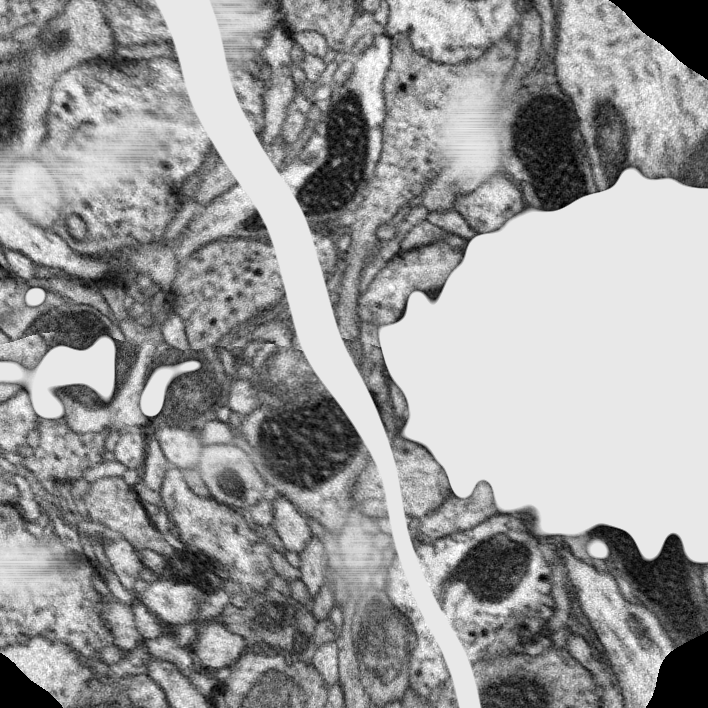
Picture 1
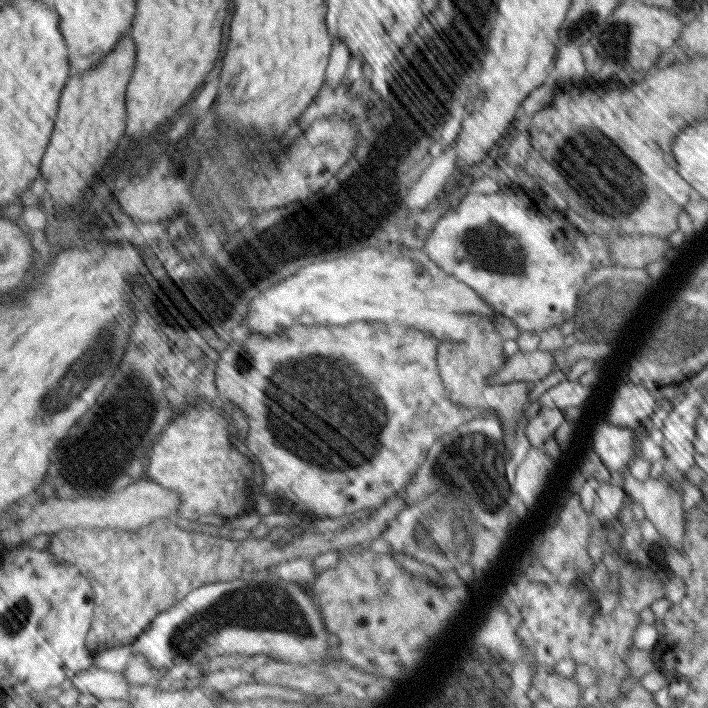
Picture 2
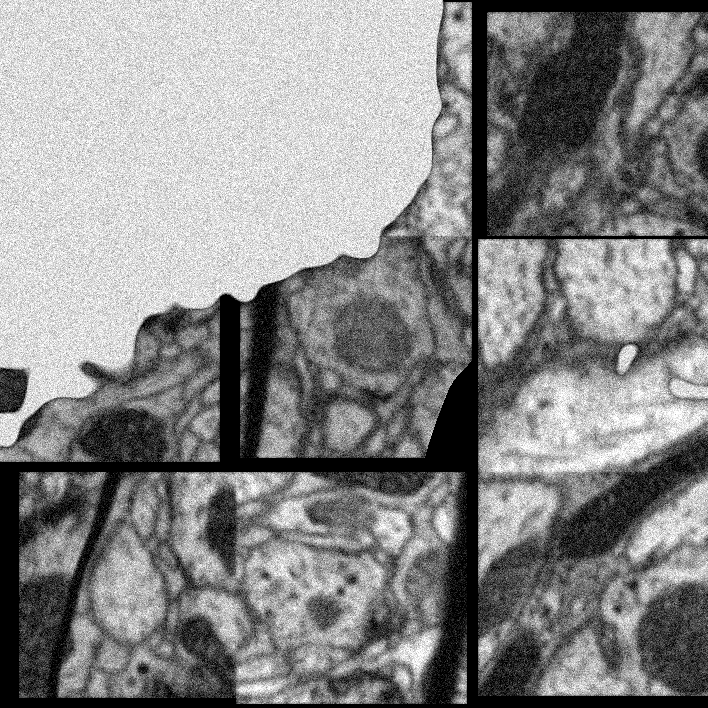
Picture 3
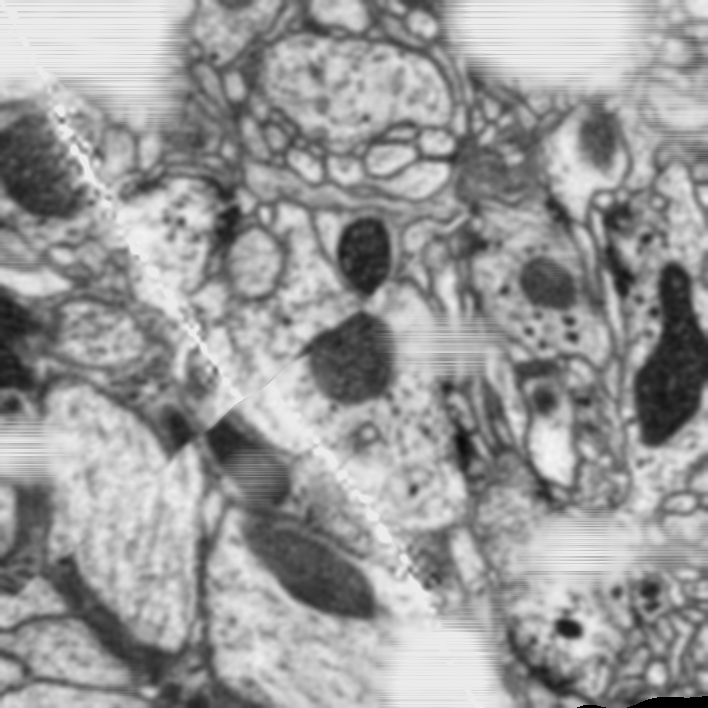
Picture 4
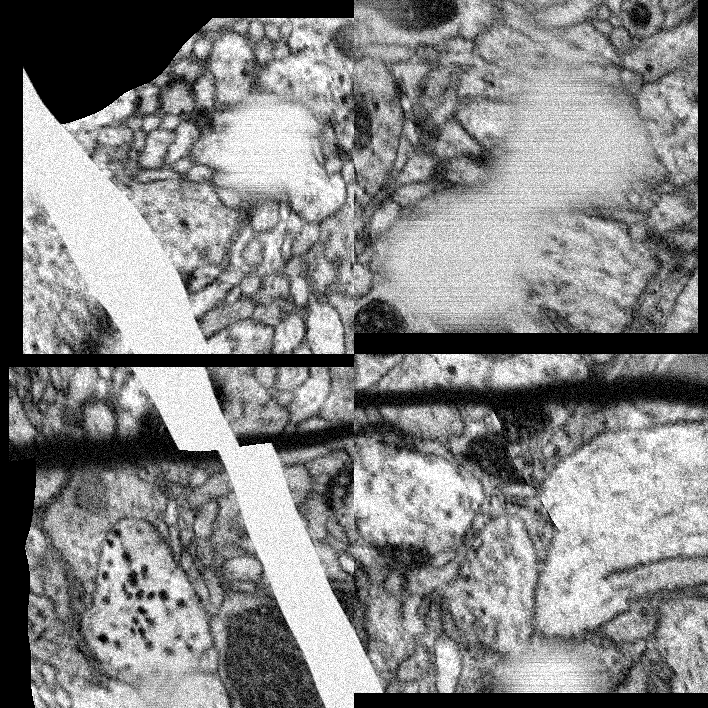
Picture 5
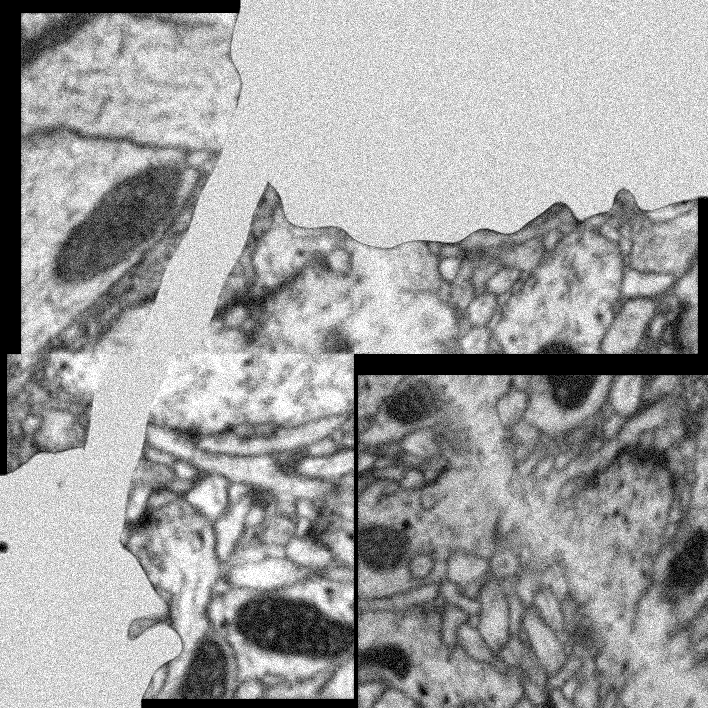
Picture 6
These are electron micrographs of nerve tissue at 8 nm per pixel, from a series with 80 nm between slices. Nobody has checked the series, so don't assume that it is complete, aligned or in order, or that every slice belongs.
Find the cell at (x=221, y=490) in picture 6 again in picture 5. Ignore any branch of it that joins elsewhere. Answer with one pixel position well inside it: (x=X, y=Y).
(x=485, y=120)

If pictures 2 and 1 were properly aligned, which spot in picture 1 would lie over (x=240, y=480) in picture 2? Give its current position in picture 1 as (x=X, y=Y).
(x=457, y=230)

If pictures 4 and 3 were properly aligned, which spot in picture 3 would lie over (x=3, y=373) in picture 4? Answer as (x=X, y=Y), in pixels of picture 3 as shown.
(x=537, y=86)

